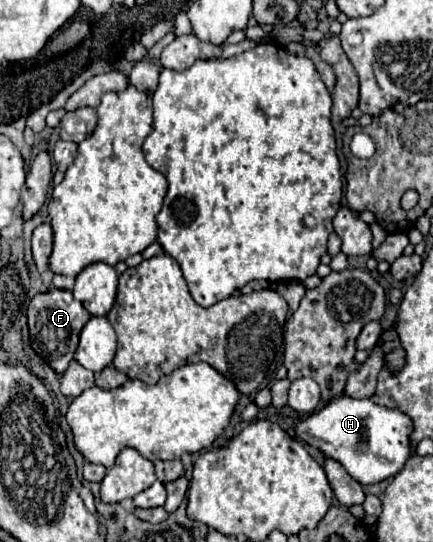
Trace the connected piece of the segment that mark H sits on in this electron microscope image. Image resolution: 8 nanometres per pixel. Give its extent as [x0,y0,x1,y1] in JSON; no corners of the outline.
[293,395,413,485]

